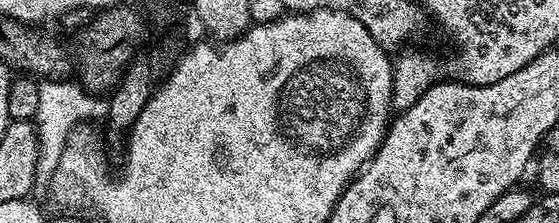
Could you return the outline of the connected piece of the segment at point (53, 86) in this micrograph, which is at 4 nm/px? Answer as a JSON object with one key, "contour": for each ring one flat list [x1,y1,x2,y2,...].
{"contour":[[51,77,39,83,39,100,34,124,39,129,39,160,37,161,37,180,56,178,59,170,59,162,67,142,71,140,71,134,75,128,86,124,87,119,95,119,98,115,106,116,109,111,109,103,106,98,96,98,82,83,72,81,67,77]]}

